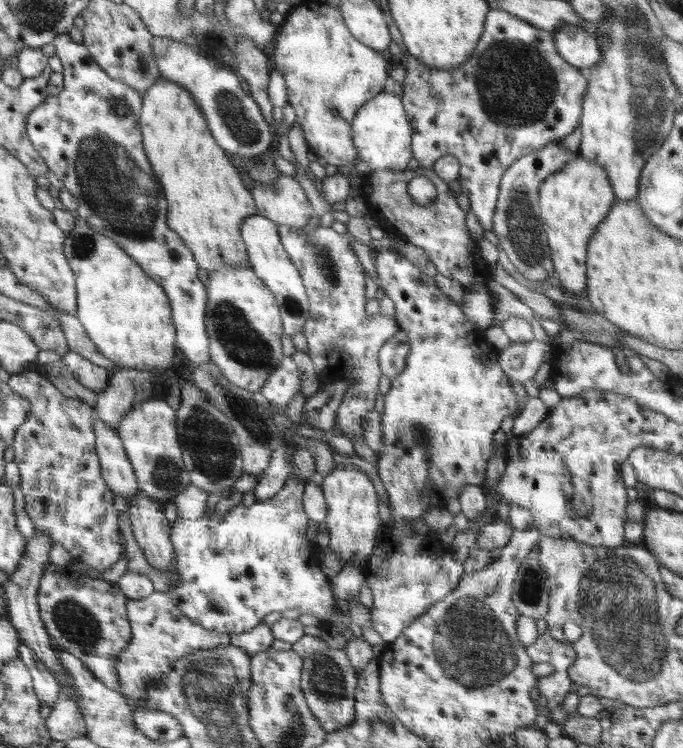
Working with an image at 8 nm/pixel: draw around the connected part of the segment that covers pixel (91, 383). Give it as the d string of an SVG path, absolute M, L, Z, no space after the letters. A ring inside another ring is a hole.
M68 350L61 361L66 369L72 374L82 386L98 393L108 387L108 379L111 373L90 360L84 359L80 354Z

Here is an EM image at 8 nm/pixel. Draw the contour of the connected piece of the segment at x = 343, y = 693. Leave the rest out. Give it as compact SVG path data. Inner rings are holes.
M322 645L316 653L303 658L300 686L312 715L318 719L326 732L348 727L354 721L354 693L356 692L357 674L344 649Z

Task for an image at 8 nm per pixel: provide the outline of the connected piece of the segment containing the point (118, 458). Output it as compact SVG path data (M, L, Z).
M96 412L93 413L91 418L93 432L96 434L96 454L98 454L98 458L100 458L100 468L106 484L108 484L114 495L123 496L125 500L132 499L132 497L136 495L136 491L140 491L140 488L138 488L137 478L134 474L133 466L124 450L122 440L120 440L115 430L109 428L97 416Z

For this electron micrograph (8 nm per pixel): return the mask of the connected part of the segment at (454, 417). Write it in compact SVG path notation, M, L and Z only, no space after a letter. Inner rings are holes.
M378 245L374 250L374 266L378 273L378 285L384 290L392 303L395 304L395 319L398 323L398 327L406 335L409 340L409 354L406 360L406 367L396 378L391 379L391 387L388 390L388 394L384 396L384 414L382 416L382 433L384 436L382 450L376 454L378 457L378 476L382 480L384 488L388 493L388 500L391 509L392 524L386 526L387 533L383 537L383 541L378 544L378 547L374 548L374 552L369 556L368 567L364 570L365 580L368 583L370 590L372 590L373 606L370 609L372 616L372 626L374 630L378 632L380 638L384 643L394 642L402 634L402 631L418 616L422 616L426 612L427 608L430 608L432 604L436 604L438 600L442 600L444 596L448 596L452 590L458 588L460 578L463 576L463 564L457 562L455 558L449 554L432 554L430 548L428 548L428 540L422 534L414 531L410 522L414 518L422 518L422 515L430 509L430 507L436 506L439 502L447 502L450 498L459 497L462 490L466 485L479 485L485 482L486 465L490 461L490 457L494 455L493 437L494 433L501 428L501 423L509 417L514 417L518 410L518 395L514 393L512 389L512 383L507 374L501 369L498 363L499 352L492 344L487 342L484 332L480 329L475 329L472 324L468 323L468 320L463 316L461 307L458 303L454 303L446 294L443 294L438 285L435 284L434 277L430 277L423 273L417 266L414 266L412 262L406 259L398 250L388 247L387 245Z

